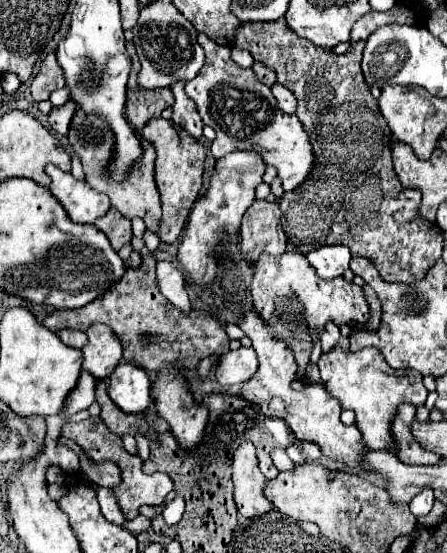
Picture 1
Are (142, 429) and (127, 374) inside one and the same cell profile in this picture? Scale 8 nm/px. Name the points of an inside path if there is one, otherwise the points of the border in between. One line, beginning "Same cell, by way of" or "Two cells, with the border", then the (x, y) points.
Two cells, with the border (106, 381), (108, 395), (117, 405), (117, 408), (120, 408), (124, 413), (144, 414)

